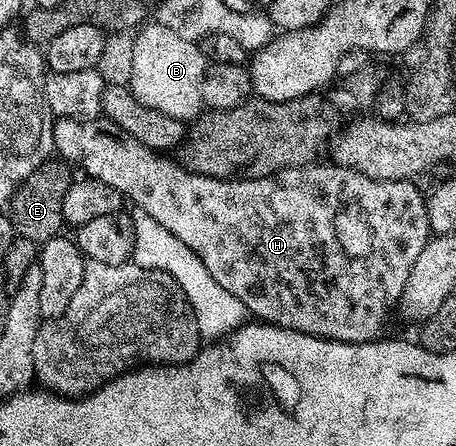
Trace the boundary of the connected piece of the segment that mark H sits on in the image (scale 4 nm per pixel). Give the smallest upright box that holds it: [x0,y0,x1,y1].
[51,117,430,343]

